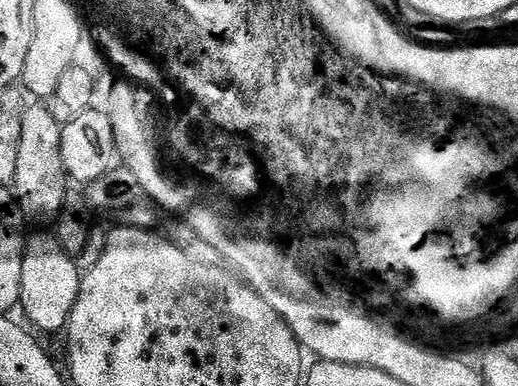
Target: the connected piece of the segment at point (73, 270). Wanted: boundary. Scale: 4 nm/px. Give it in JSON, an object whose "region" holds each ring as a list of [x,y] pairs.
{"region":[[[52,233],[37,234],[34,238],[32,235],[25,244],[19,303],[20,309],[25,309],[25,314],[29,317],[28,325],[34,331],[46,330],[49,334],[55,333],[56,330],[64,331],[75,308],[82,277],[74,255],[67,253]]]}

